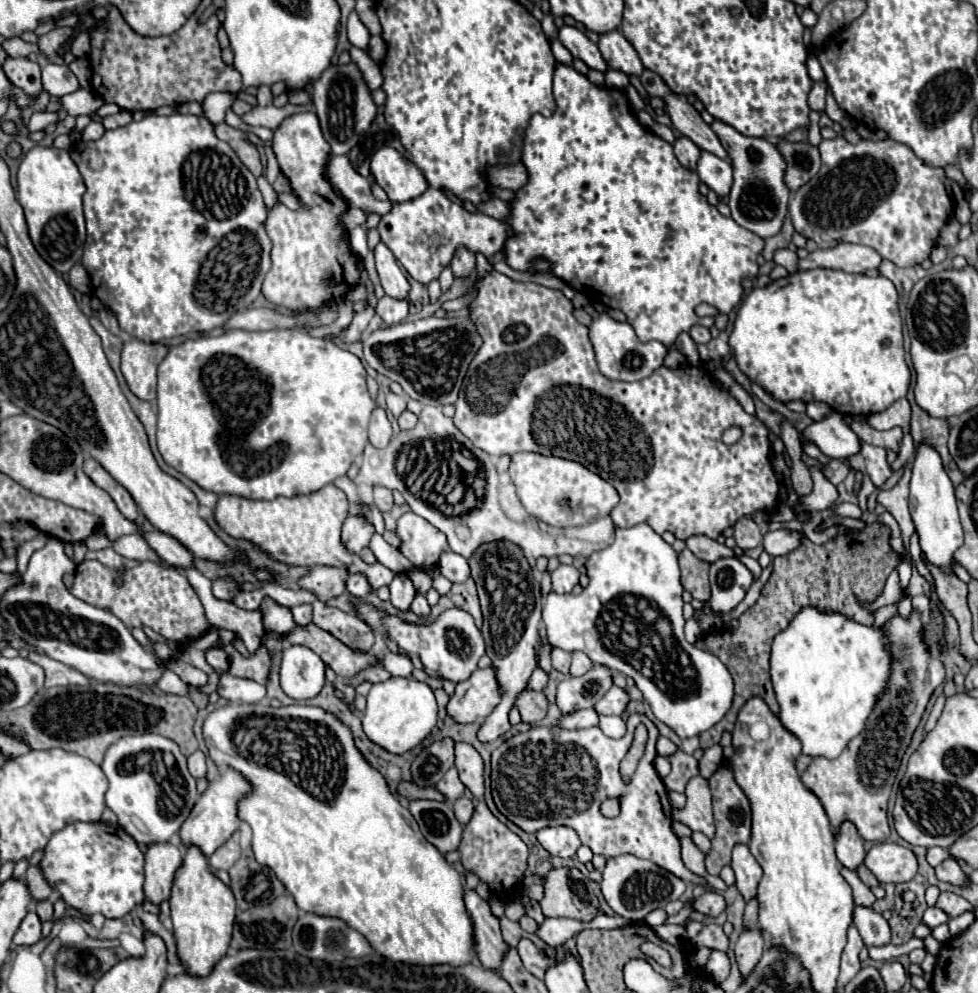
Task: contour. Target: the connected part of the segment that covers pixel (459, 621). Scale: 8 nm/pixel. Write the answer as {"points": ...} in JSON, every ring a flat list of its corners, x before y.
{"points":[[359,603,357,611,379,635,383,635,389,651,397,651,411,657,413,665,417,669,423,669,429,677,449,679,453,683,465,681,477,669,477,661,481,659,481,655,485,655,485,643,481,631,473,623,473,617,457,607,441,613,441,617,435,623,427,625,409,625,399,617,391,617,383,611,373,609,367,603]]}

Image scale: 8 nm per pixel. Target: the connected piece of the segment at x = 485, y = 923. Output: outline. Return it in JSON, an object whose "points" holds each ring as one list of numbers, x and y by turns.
{"points":[[465,889,463,901,473,923,473,947,477,961,485,969,497,971,501,967,501,955,505,953,505,941,501,937,499,919,491,913,489,903,481,899,475,889]]}

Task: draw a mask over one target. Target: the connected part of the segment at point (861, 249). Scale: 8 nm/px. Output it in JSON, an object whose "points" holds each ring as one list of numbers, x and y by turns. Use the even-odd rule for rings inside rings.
{"points":[[839,243,833,249,819,249,815,253,809,253,807,259,799,259,799,269,835,269,845,273,863,273,867,269,877,269,881,265,883,257,865,245,853,245,853,243]]}

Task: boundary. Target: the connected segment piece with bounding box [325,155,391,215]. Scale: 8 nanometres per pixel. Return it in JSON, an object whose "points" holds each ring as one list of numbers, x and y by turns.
{"points":[[331,155,327,159,325,177,331,183,331,187,349,203,349,207,357,207,363,209,365,213,379,213,379,215,385,215,385,211,389,211,391,207,391,203,381,203,371,195,369,181,357,175,353,167,349,167,349,159,345,155,343,157]]}

